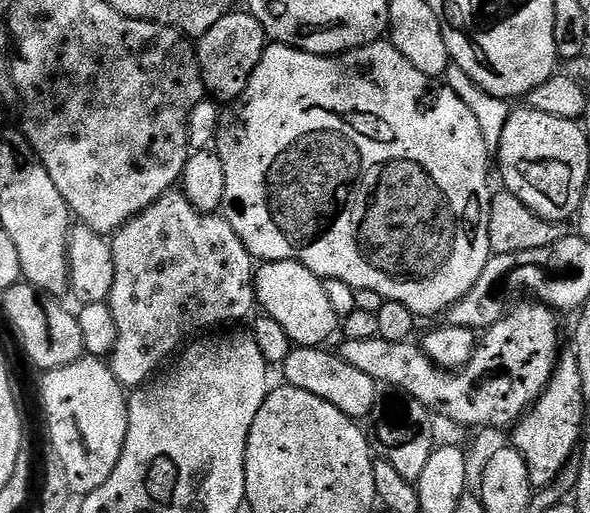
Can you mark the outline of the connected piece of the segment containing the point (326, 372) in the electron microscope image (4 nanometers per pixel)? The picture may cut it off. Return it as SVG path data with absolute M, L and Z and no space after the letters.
M324 347L293 348L282 364L283 380L295 389L310 391L310 395L326 399L326 403L338 407L338 411L342 411L348 417L367 418L378 400L378 382L370 375L358 371L356 367L347 365L335 352L327 353L326 350Z

